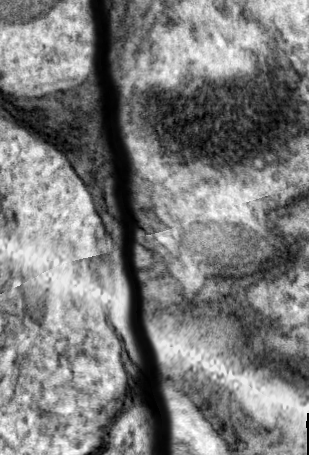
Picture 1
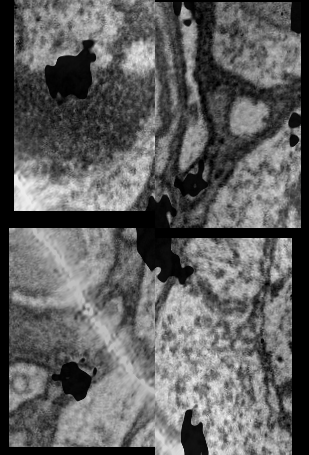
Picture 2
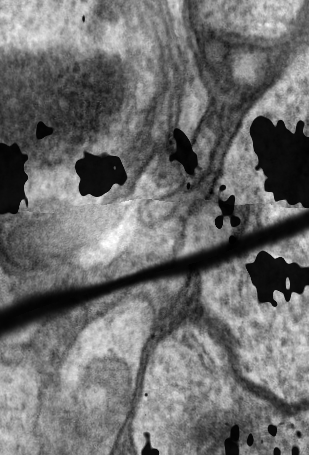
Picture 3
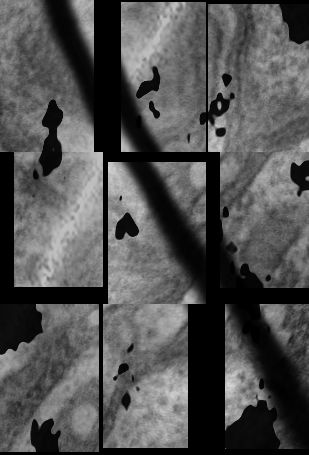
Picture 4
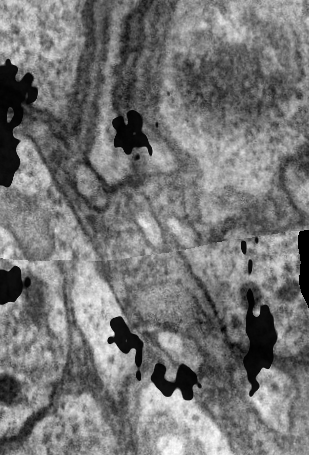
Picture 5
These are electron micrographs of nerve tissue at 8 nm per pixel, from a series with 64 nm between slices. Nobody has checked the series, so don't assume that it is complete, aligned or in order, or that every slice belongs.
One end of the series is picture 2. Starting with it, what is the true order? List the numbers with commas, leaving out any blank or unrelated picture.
2, 3, 1, 4, 5

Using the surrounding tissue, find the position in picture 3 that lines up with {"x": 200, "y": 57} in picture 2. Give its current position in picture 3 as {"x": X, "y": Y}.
{"x": 192, "y": 5}

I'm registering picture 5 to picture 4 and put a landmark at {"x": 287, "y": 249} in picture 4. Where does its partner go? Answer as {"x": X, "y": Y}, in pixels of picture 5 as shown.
{"x": 17, "y": 241}

